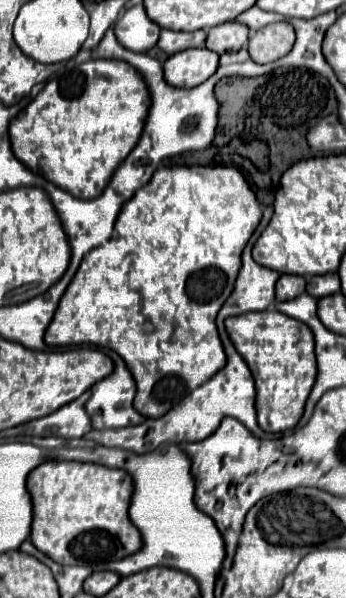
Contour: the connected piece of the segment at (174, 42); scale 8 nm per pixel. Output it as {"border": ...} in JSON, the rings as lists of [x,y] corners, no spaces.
{"border":[[[163,29],[161,31],[161,39],[159,39],[159,47],[173,55],[177,51],[183,51],[187,47],[191,47],[191,41],[193,41],[193,33],[177,33],[177,31],[171,31],[171,29]]]}

